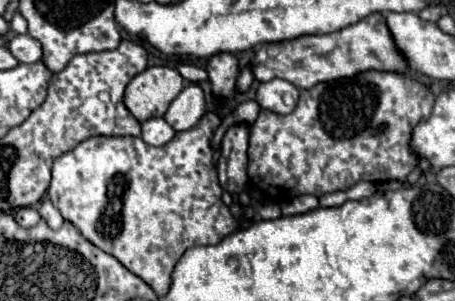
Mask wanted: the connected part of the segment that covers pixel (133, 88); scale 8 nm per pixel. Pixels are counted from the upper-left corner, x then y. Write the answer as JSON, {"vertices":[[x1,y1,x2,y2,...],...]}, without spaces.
{"vertices":[[152,66,130,80,124,92,126,108,138,122,164,116,170,102,184,88,184,78,176,68]]}

